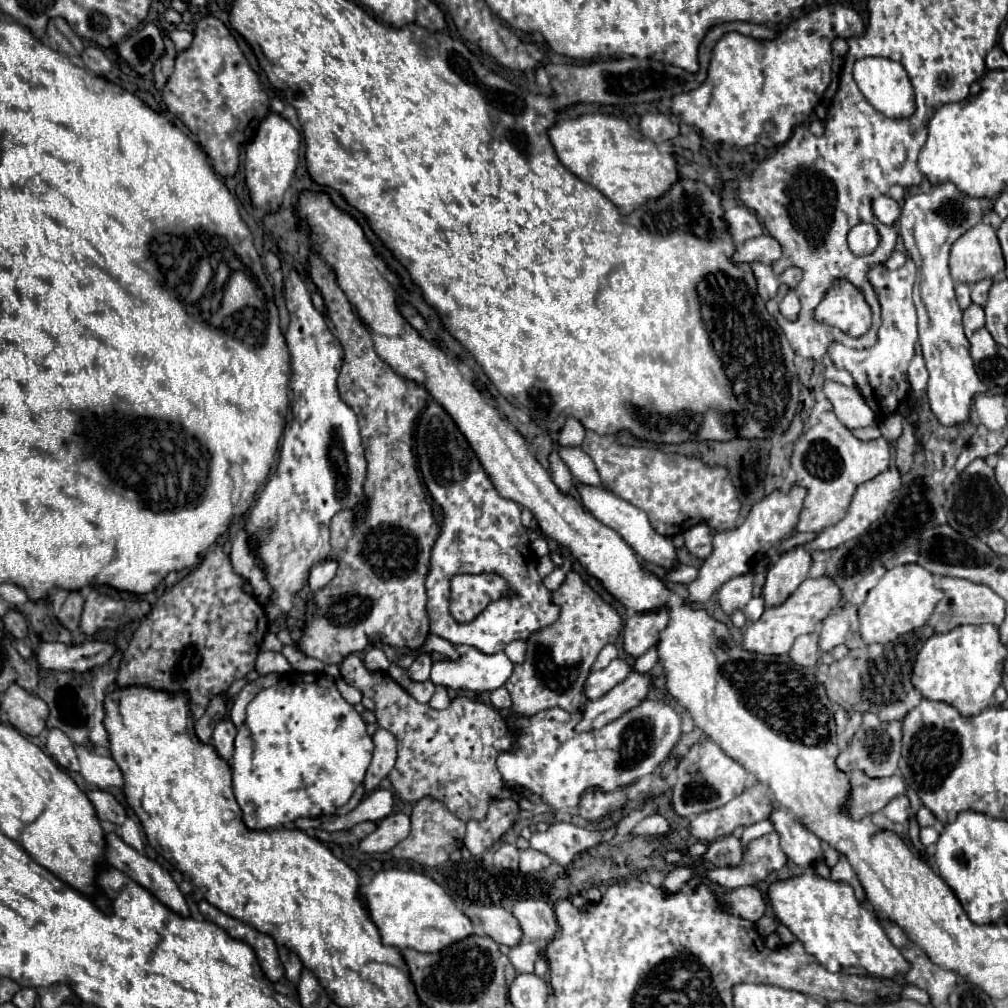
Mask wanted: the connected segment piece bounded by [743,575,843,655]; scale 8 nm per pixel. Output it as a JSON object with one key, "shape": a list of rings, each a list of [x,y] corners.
{"shape":[[[821,575],[821,577],[807,577],[799,589],[779,607],[769,607],[765,609],[765,613],[761,615],[759,621],[751,623],[745,629],[743,635],[743,647],[747,651],[757,651],[763,655],[783,655],[791,649],[793,641],[799,635],[805,633],[813,633],[815,627],[835,609],[839,609],[839,601],[843,597],[841,587],[829,577],[829,575]]]}

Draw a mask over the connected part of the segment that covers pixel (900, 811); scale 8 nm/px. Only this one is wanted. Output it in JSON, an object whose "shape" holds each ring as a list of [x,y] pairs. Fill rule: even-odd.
{"shape":[[[899,795],[893,801],[889,801],[883,809],[883,815],[887,819],[891,819],[893,823],[907,823],[907,819],[911,815],[911,805],[909,805],[907,795]]]}

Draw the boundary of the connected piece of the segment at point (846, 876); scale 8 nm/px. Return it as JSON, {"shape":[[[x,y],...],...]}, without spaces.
{"shape":[[[841,855],[839,857],[839,863],[831,869],[831,881],[845,881],[845,883],[851,883],[851,879],[855,877],[855,871],[851,871],[851,865],[849,861]]]}

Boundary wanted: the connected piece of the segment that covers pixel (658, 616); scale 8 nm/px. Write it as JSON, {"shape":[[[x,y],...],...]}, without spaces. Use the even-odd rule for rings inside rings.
{"shape":[[[667,611],[629,617],[625,623],[625,629],[623,629],[625,653],[635,659],[635,657],[641,657],[643,653],[647,653],[651,647],[655,647],[657,635],[667,625],[667,621],[669,621]]]}

